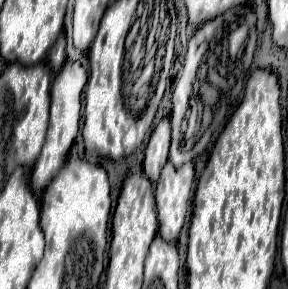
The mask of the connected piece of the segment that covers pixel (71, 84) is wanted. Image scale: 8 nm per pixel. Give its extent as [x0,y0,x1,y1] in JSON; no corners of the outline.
[30,61,86,197]

